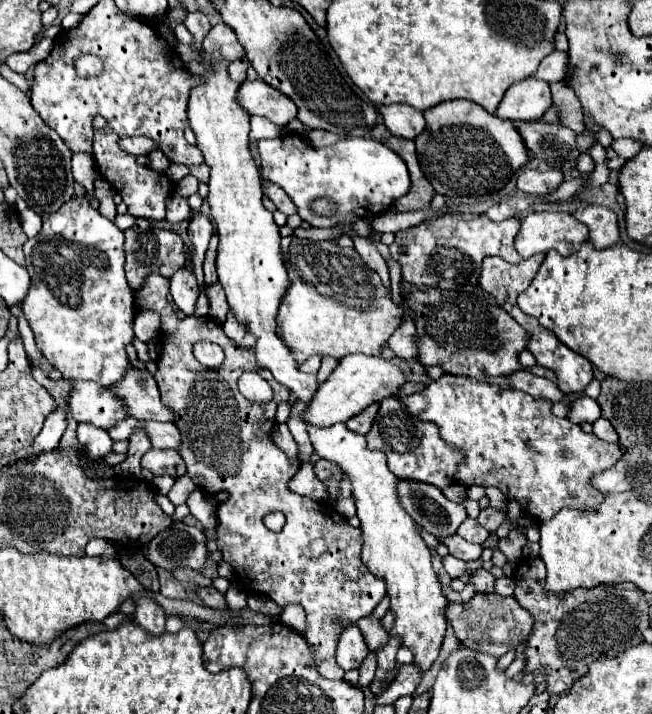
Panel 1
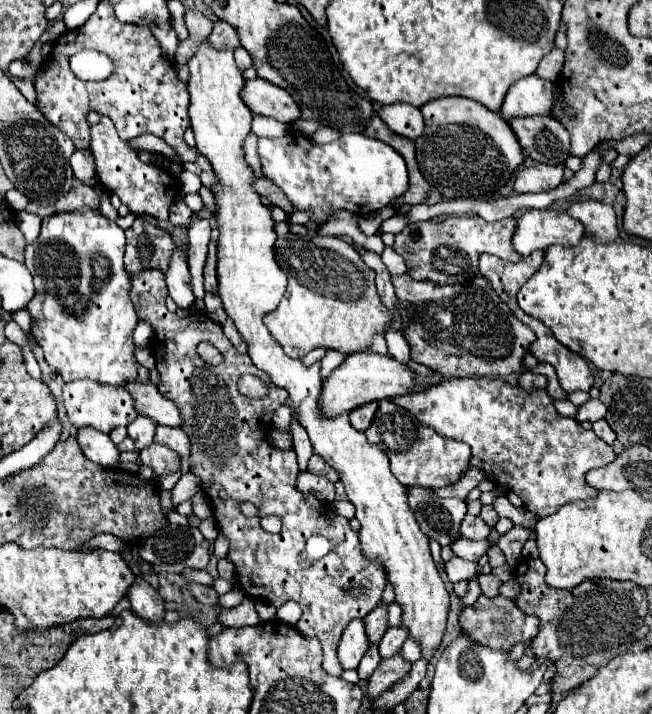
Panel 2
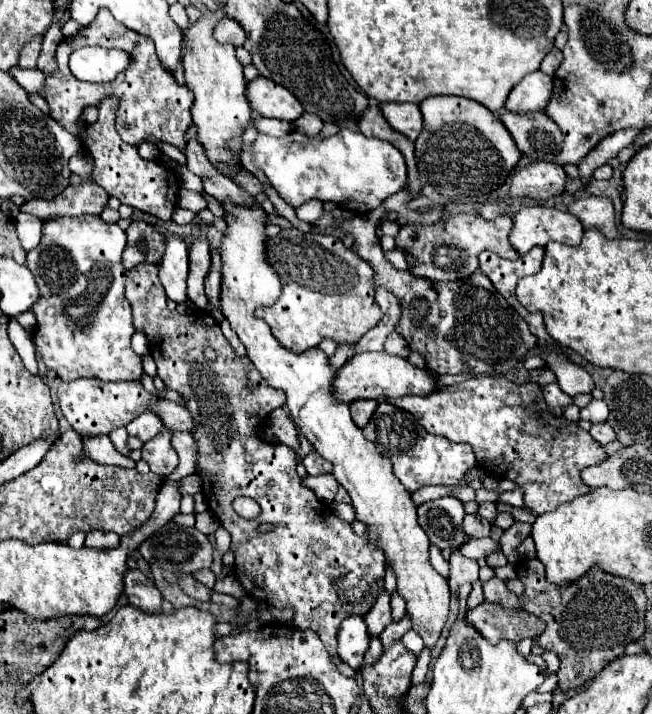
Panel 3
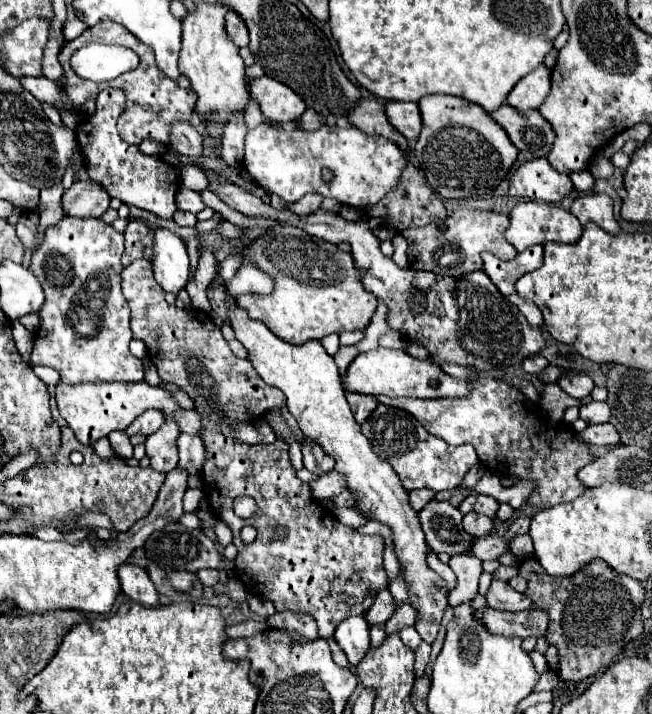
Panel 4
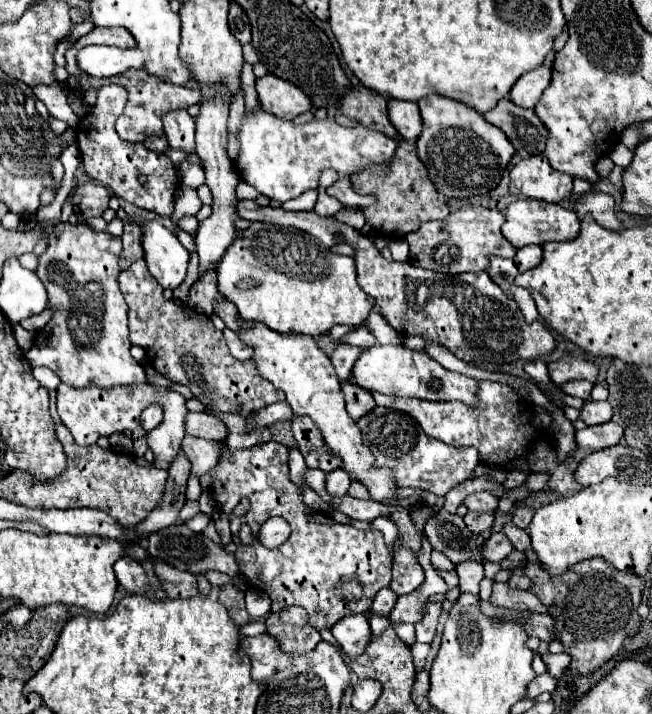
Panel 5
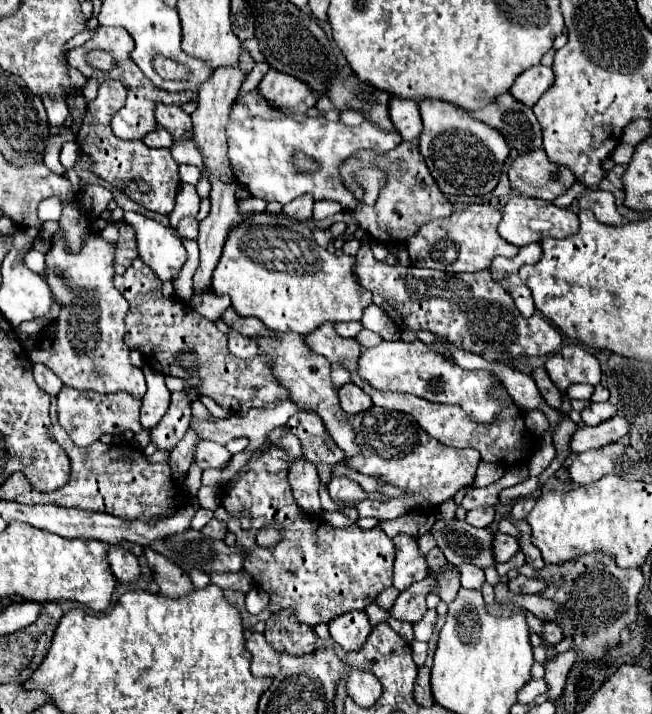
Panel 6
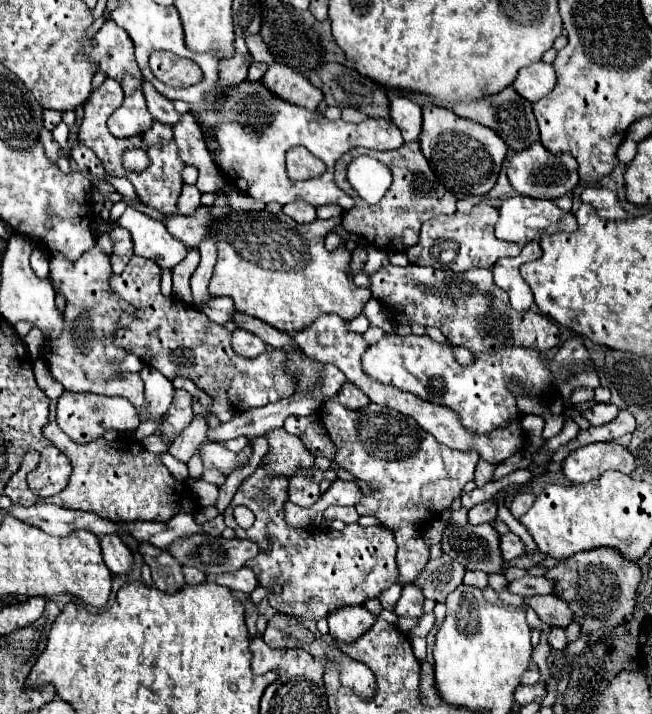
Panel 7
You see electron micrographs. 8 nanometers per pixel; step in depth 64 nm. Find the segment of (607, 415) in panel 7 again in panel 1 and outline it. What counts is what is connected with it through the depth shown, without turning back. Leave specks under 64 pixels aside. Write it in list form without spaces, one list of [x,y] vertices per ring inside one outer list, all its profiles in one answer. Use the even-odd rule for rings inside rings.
[[[580,398],[576,402],[572,402],[570,406],[570,414],[568,418],[576,424],[584,424],[584,422],[596,422],[602,416],[602,408],[598,406],[598,402],[594,398]]]

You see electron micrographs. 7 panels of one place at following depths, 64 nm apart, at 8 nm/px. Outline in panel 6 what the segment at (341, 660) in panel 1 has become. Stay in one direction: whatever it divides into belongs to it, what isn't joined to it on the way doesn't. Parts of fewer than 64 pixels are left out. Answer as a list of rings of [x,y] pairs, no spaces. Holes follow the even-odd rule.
[[[352,610],[342,616],[336,616],[328,626],[330,626],[330,636],[344,650],[360,648],[360,644],[364,644],[364,638],[368,638],[368,632],[372,630],[372,624],[364,610]]]

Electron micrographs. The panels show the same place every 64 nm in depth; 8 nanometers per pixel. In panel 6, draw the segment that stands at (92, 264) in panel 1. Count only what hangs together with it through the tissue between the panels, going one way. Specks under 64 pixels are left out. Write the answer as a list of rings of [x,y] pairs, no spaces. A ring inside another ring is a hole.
[[[94,234],[88,236],[88,244],[76,256],[64,244],[52,244],[46,254],[46,282],[54,298],[62,302],[62,310],[54,324],[38,334],[30,360],[48,366],[64,386],[100,394],[128,392],[140,400],[146,392],[146,382],[142,372],[132,368],[128,358],[130,348],[124,344],[124,316],[130,304],[112,284],[112,260],[114,246]]]

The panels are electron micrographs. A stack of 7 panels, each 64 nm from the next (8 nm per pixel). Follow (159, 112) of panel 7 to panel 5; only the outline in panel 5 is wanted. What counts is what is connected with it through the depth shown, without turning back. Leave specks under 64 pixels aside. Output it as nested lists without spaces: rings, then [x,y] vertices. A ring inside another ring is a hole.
[[[170,110],[162,114],[162,124],[172,148],[194,152],[194,120],[186,110]]]

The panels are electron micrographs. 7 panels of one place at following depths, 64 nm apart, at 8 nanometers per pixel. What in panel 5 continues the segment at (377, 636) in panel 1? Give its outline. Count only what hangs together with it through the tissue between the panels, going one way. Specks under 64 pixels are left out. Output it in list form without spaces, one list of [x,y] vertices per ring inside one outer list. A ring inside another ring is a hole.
[[[386,588],[386,590],[380,590],[378,594],[376,594],[376,598],[374,598],[374,604],[372,604],[372,608],[374,608],[374,612],[376,614],[390,614],[390,610],[394,608],[394,604],[396,604],[396,592],[392,592],[390,588]]]

